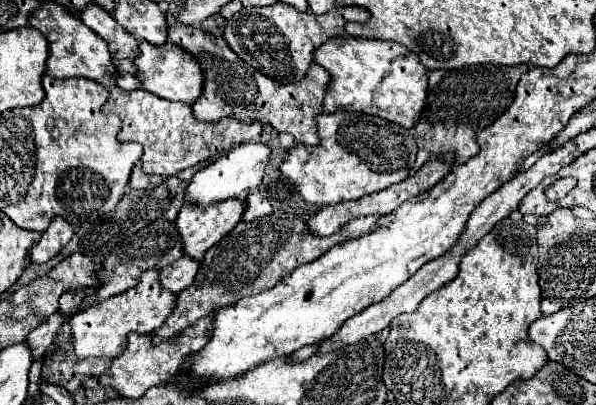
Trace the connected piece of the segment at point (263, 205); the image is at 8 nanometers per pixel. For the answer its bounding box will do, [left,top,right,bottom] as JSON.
[242,192,272,222]

